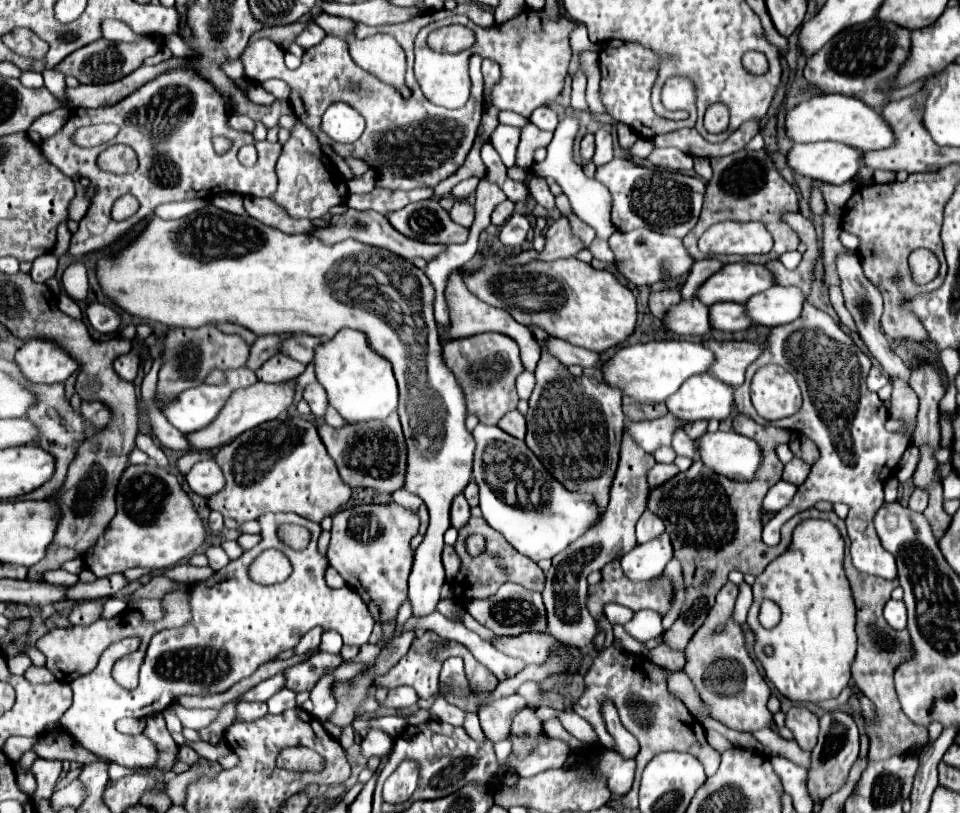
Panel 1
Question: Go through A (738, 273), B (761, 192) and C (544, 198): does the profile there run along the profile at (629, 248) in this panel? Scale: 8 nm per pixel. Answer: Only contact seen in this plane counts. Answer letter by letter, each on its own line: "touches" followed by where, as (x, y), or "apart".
A: apart
B: touches (687, 250)
C: apart

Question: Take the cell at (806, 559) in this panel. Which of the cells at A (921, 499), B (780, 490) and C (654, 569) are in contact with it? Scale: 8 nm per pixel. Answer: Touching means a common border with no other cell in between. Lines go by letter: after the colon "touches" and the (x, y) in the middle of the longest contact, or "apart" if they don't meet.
A: apart
B: apart
C: apart

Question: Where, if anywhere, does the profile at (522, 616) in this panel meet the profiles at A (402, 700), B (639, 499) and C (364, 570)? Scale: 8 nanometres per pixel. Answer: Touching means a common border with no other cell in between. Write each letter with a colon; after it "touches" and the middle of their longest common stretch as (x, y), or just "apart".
A: apart
B: touches (545, 612)
C: apart

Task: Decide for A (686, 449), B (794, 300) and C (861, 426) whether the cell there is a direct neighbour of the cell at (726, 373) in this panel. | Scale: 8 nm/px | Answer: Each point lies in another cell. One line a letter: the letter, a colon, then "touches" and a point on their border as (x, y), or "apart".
A: apart
B: apart
C: touches (752, 363)

